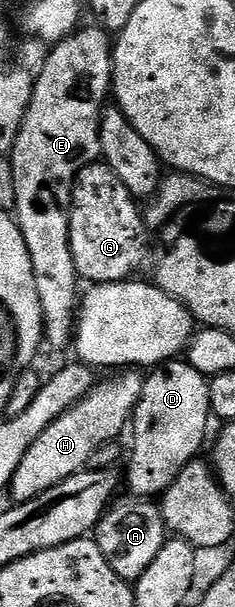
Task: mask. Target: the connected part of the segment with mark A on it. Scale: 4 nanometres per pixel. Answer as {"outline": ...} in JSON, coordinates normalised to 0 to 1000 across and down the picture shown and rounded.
{"outline":[[[540,817],[528,827],[494,825],[443,847],[396,875],[396,891],[430,903],[430,916],[464,923],[464,936],[498,942],[540,959],[574,960],[651,929],[651,916],[685,909],[719,875],[694,863],[694,842],[681,829],[621,820]]]}

